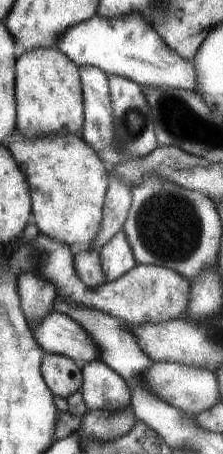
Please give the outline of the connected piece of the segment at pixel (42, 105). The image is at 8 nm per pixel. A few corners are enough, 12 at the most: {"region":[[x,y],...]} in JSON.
{"region":[[52,48],[16,60],[16,129],[84,126],[79,67]]}

